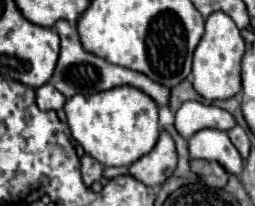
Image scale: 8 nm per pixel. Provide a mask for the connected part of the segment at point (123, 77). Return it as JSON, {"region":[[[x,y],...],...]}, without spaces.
{"region":[[[58,20],[58,24],[54,24],[54,30],[58,32],[62,44],[60,44],[60,58],[58,58],[58,64],[56,64],[56,70],[54,70],[50,82],[54,82],[54,88],[58,88],[66,98],[76,96],[78,92],[84,94],[84,96],[90,96],[90,94],[96,94],[96,92],[112,90],[116,86],[134,86],[134,88],[142,90],[144,94],[148,94],[158,106],[168,106],[170,104],[170,88],[166,88],[166,86],[150,80],[142,72],[134,72],[130,68],[110,64],[108,60],[86,52],[82,48],[82,42],[80,42],[80,36],[78,36],[76,26],[72,26],[70,22]]]}

